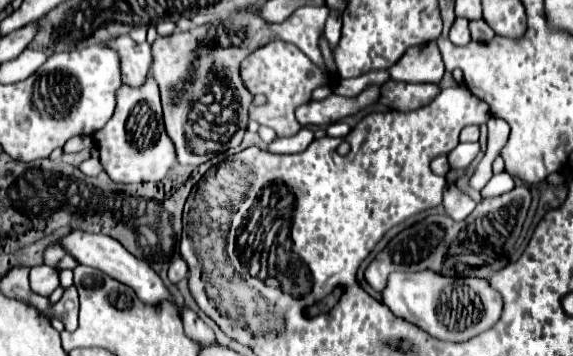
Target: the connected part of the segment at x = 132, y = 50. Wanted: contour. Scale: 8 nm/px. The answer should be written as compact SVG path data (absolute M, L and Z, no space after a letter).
M121 35L113 41L109 41L113 49L119 51L121 55L121 73L123 73L123 83L131 87L141 87L145 83L147 75L151 73L151 45L149 43L133 43L129 35Z

